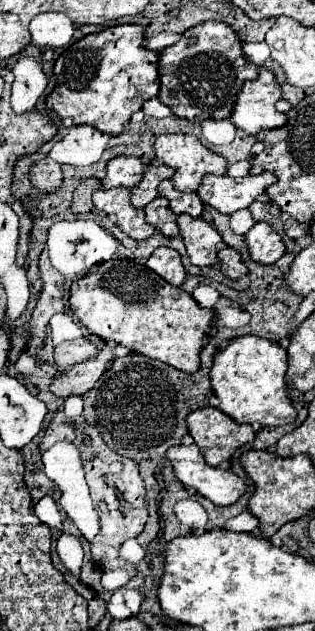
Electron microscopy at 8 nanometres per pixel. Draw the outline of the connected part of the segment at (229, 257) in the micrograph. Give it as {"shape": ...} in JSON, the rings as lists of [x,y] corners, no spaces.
{"shape":[[[225,247],[219,251],[219,267],[223,275],[227,275],[229,279],[239,279],[241,275],[249,273],[241,261],[241,255],[231,247]]]}

